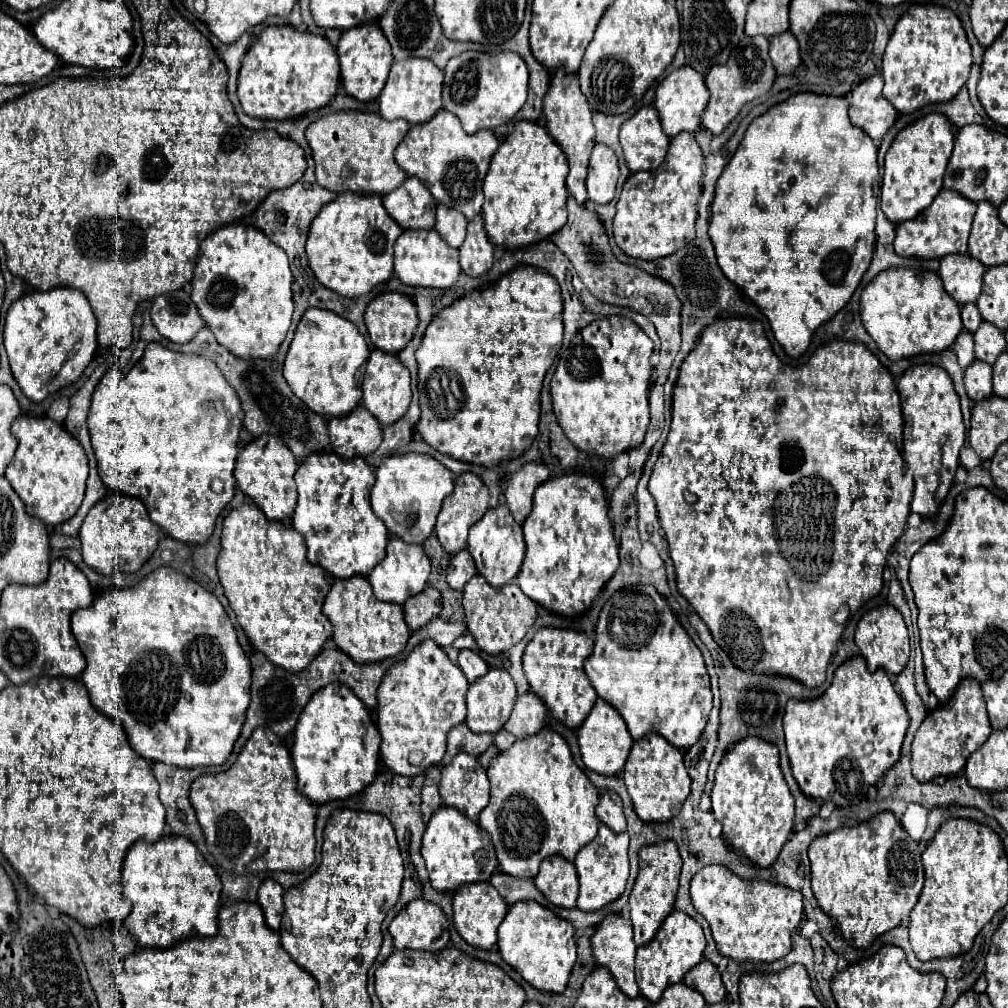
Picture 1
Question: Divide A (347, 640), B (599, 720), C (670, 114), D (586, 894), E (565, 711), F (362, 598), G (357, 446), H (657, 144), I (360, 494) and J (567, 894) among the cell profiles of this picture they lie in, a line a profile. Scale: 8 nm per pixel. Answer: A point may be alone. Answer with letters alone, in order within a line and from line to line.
A F
B
C
D
E
G
H
I
J

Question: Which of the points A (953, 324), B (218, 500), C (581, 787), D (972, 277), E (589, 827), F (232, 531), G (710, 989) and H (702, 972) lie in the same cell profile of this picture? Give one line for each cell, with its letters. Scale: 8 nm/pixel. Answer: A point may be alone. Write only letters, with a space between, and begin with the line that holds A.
A
B
C E
D
F
G H

